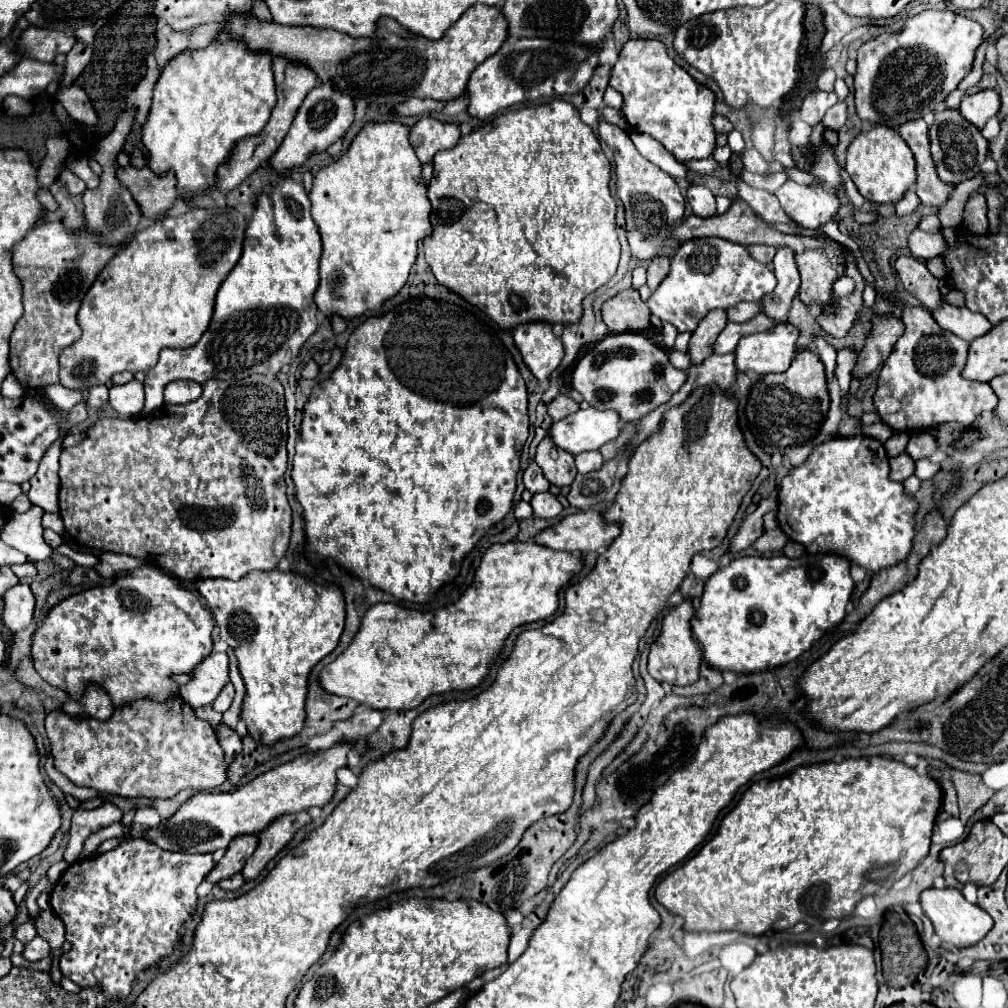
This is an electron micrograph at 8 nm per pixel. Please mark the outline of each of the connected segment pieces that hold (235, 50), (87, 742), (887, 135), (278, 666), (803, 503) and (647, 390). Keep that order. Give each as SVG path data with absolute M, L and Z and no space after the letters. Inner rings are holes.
M218 34L206 48L184 50L164 66L160 80L154 86L150 116L142 128L142 142L148 148L148 166L156 170L156 174L172 170L178 178L180 194L192 196L206 192L214 182L216 168L230 156L232 146L240 138L260 132L274 106L276 82L272 58L268 58L268 54L248 54L248 50L238 42L232 42L228 34Z
M174 694L164 702L134 700L130 704L124 704L122 708L116 708L106 722L94 718L74 718L64 714L62 710L52 710L46 716L46 734L52 746L54 766L76 786L86 786L118 796L158 800L174 798L184 788L214 790L228 778L228 766L224 762L226 754L220 748L212 726L200 720L180 694Z
M874 126L866 134L860 132L848 146L846 170L854 180L858 192L880 204L894 204L904 198L904 192L916 182L916 162L914 154L908 150L908 144L890 128Z
M252 570L240 580L200 580L198 592L220 626L220 638L236 652L246 684L242 720L260 744L290 738L304 726L304 700L310 670L328 656L344 630L346 602L338 584L316 584L302 574Z
M868 436L854 438L834 438L820 444L802 466L794 468L780 484L778 492L778 526L780 530L806 546L810 554L840 554L850 562L878 572L880 568L888 568L900 558L904 560L912 548L914 538L914 512L916 502L904 494L902 484L888 480L888 458L884 454L882 442Z
M608 334L574 368L572 386L596 410L616 410L620 420L638 422L642 416L668 402L686 382L686 374L676 370L668 354L640 334Z

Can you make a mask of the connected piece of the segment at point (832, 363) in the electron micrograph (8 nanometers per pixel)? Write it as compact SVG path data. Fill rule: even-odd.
M814 336L812 344L814 344L812 348L818 352L818 356L822 358L822 362L824 362L824 366L826 366L826 376L828 376L828 380L832 380L834 368L836 368L836 350L826 342L824 336Z

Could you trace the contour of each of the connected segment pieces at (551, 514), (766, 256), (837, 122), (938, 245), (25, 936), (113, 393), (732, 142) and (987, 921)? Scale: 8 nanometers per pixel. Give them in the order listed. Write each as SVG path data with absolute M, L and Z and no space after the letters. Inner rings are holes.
M542 492L542 494L532 496L532 502L530 504L534 508L534 516L536 518L552 520L552 518L558 518L560 512L562 512L562 504L550 492Z
M748 246L748 252L754 260L770 266L772 264L772 258L776 254L776 248L774 246Z
M838 102L836 106L832 106L828 112L826 112L826 116L824 116L824 126L828 128L828 130L840 130L842 126L844 126L844 122L846 122L846 104L844 102Z
M914 230L908 236L908 248L910 248L912 256L930 260L930 258L942 256L946 252L946 240L944 240L942 232L928 234L928 232L922 232L922 230Z
M24 922L24 924L16 926L14 936L16 936L20 942L24 942L24 944L30 942L30 940L34 938L34 926L32 926L32 922Z
M132 380L124 386L110 388L110 406L118 412L118 416L130 418L138 414L144 406L144 386L138 380Z
M732 130L728 134L727 144L733 153L741 153L745 146L744 139L737 130Z
M928 888L922 892L920 896L920 904L922 904L922 910L924 914L932 920L934 924L934 932L940 936L942 942L948 942L948 944L954 944L956 948L968 948L968 946L974 946L976 942L980 942L994 926L994 920L992 916L982 910L978 904L970 904L962 892L958 888Z

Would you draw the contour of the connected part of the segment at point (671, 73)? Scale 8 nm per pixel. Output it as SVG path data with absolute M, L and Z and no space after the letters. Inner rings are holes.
M656 38L628 40L612 68L610 86L624 98L622 114L636 132L656 138L678 162L710 158L716 148L716 130L712 126L716 96L710 88L698 84L668 54Z

